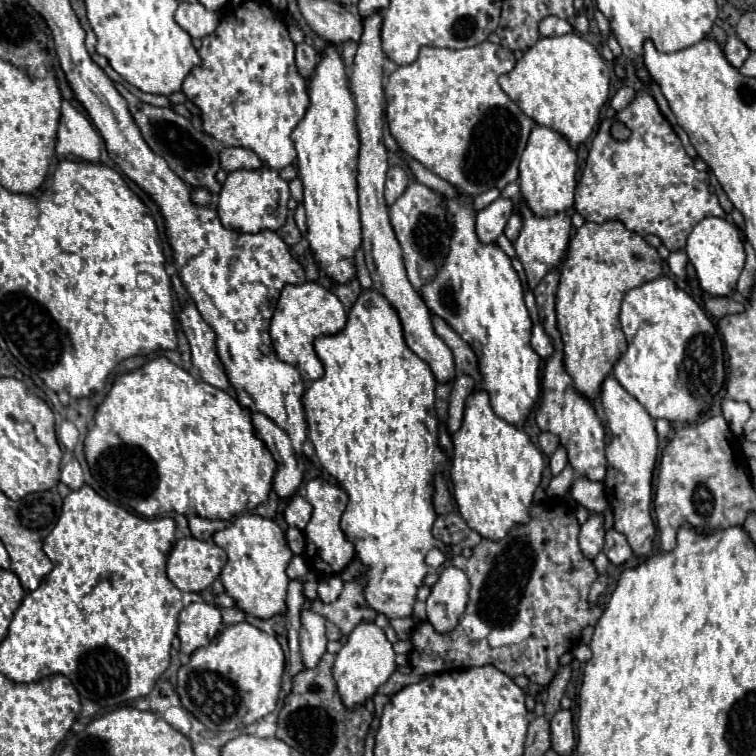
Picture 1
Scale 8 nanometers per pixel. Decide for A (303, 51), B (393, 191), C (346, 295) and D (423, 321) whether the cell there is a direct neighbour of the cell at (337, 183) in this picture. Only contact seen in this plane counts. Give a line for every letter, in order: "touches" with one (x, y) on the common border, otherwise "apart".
A: touches (315, 67)
B: apart
C: touches (344, 283)
D: touches (357, 156)

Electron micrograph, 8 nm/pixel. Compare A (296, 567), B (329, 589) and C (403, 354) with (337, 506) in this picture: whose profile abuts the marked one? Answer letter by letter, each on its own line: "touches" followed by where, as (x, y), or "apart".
A: touches (306, 561)
B: touches (329, 575)
C: touches (341, 517)

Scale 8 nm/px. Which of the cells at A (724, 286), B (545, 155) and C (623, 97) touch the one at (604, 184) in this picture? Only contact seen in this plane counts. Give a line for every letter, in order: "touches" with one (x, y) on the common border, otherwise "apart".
A: touches (699, 221)
B: touches (574, 190)
C: touches (629, 103)

